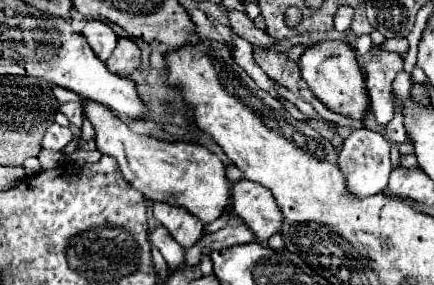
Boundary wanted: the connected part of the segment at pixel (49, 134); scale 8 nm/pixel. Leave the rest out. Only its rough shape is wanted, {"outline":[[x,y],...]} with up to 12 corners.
{"outline":[[51,124],[45,132],[45,150],[63,150],[73,134]]}

